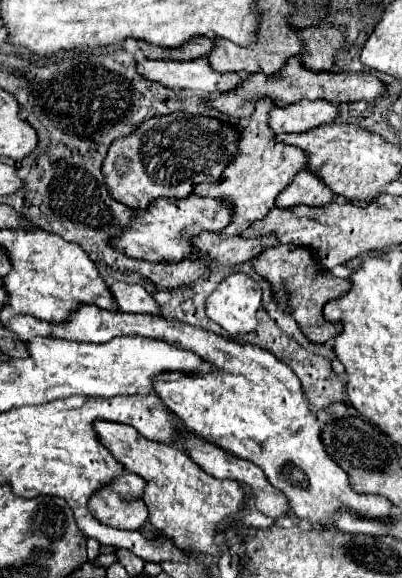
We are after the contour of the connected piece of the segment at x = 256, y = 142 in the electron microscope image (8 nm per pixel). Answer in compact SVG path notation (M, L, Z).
M269 98L257 100L255 112L251 114L249 124L241 130L237 156L233 156L229 168L225 168L225 172L221 174L221 180L217 180L213 184L207 184L207 182L199 184L197 190L193 190L195 196L219 198L231 206L233 218L231 218L231 224L227 224L227 228L223 228L219 232L221 238L237 236L245 228L249 228L249 224L253 224L255 220L265 218L267 212L271 208L275 208L277 194L281 190L285 190L289 186L289 182L293 180L293 176L305 168L305 154L299 148L275 142L273 132L267 126L267 116L269 116L271 108L273 108L273 102Z

